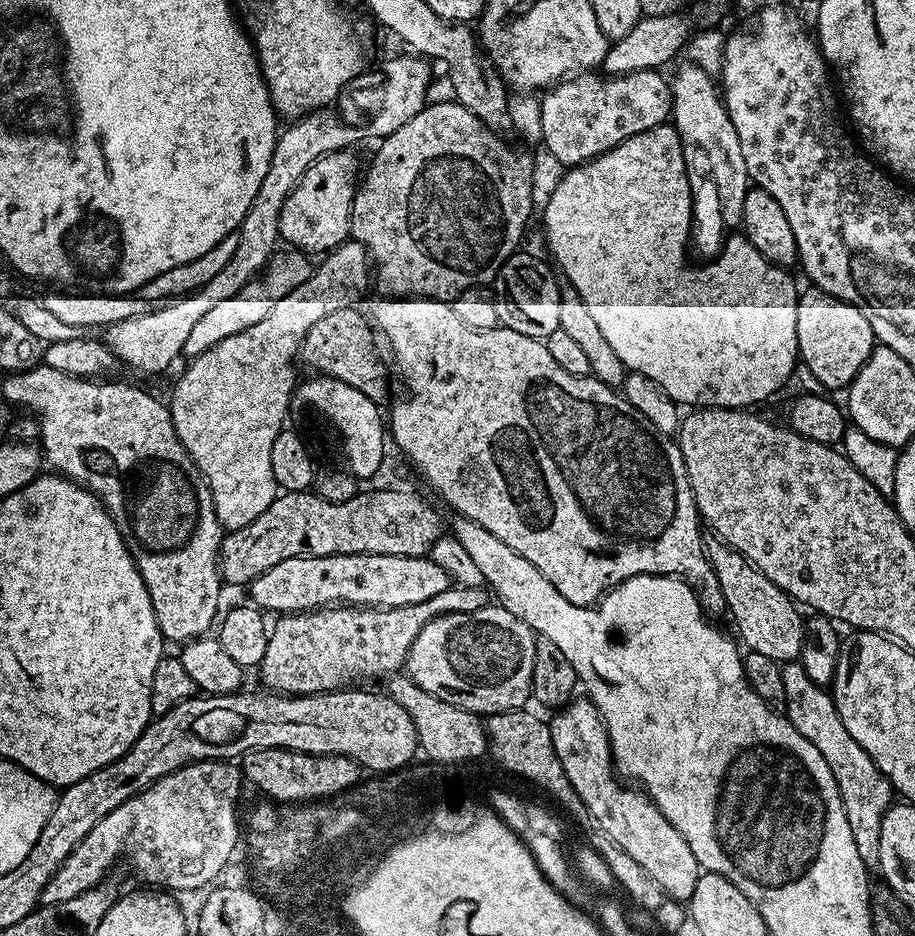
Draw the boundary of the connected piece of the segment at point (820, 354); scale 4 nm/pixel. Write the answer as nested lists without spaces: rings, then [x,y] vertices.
[[[815,286],[809,289],[809,292],[801,291],[796,302],[800,360],[803,367],[804,364],[808,367],[809,374],[821,384],[821,389],[847,389],[876,347],[876,335],[874,330],[870,330],[870,322],[866,322],[862,310],[834,298],[829,292],[820,291]]]

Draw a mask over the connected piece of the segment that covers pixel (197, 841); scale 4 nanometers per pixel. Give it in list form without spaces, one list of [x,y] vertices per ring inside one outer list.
[[[197,760],[185,763],[177,772],[163,776],[149,788],[139,792],[134,798],[122,802],[118,810],[110,810],[86,838],[82,838],[79,846],[72,851],[70,858],[58,866],[54,878],[46,882],[46,890],[42,890],[40,904],[57,904],[67,902],[69,898],[78,898],[86,890],[109,875],[108,872],[116,864],[120,851],[129,852],[145,885],[155,886],[160,890],[171,890],[173,893],[192,892],[195,888],[207,889],[212,879],[223,870],[236,848],[236,839],[242,836],[242,824],[236,820],[236,803],[240,800],[240,784],[242,772],[235,763],[223,760]]]

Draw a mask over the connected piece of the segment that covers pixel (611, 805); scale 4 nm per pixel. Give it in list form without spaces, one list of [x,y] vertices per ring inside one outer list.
[[[576,698],[553,716],[556,717],[551,717],[550,727],[554,750],[560,759],[560,771],[570,778],[570,786],[574,786],[578,798],[582,798],[585,813],[596,819],[595,827],[608,835],[615,847],[630,854],[630,858],[634,858],[634,862],[638,862],[638,866],[642,866],[642,870],[646,870],[646,874],[658,882],[667,899],[691,901],[702,871],[698,858],[694,858],[694,850],[686,846],[686,838],[678,834],[676,827],[664,817],[662,810],[658,810],[647,792],[625,786],[618,779],[612,762],[608,731],[600,711],[592,705],[591,700]]]

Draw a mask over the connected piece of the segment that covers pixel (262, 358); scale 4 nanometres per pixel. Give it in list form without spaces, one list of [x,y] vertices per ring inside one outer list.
[[[349,239],[333,248],[321,260],[324,261],[315,265],[306,282],[291,290],[286,298],[274,302],[262,322],[223,338],[200,356],[191,357],[187,361],[188,369],[177,378],[172,388],[170,407],[174,430],[207,480],[218,522],[225,530],[250,526],[258,514],[262,514],[276,501],[278,485],[272,469],[274,438],[278,438],[285,427],[284,419],[290,416],[289,404],[298,384],[296,368],[292,363],[297,363],[300,347],[310,326],[334,314],[334,310],[353,307],[359,296],[367,294],[368,284],[370,288],[368,249],[363,248],[357,240]]]

